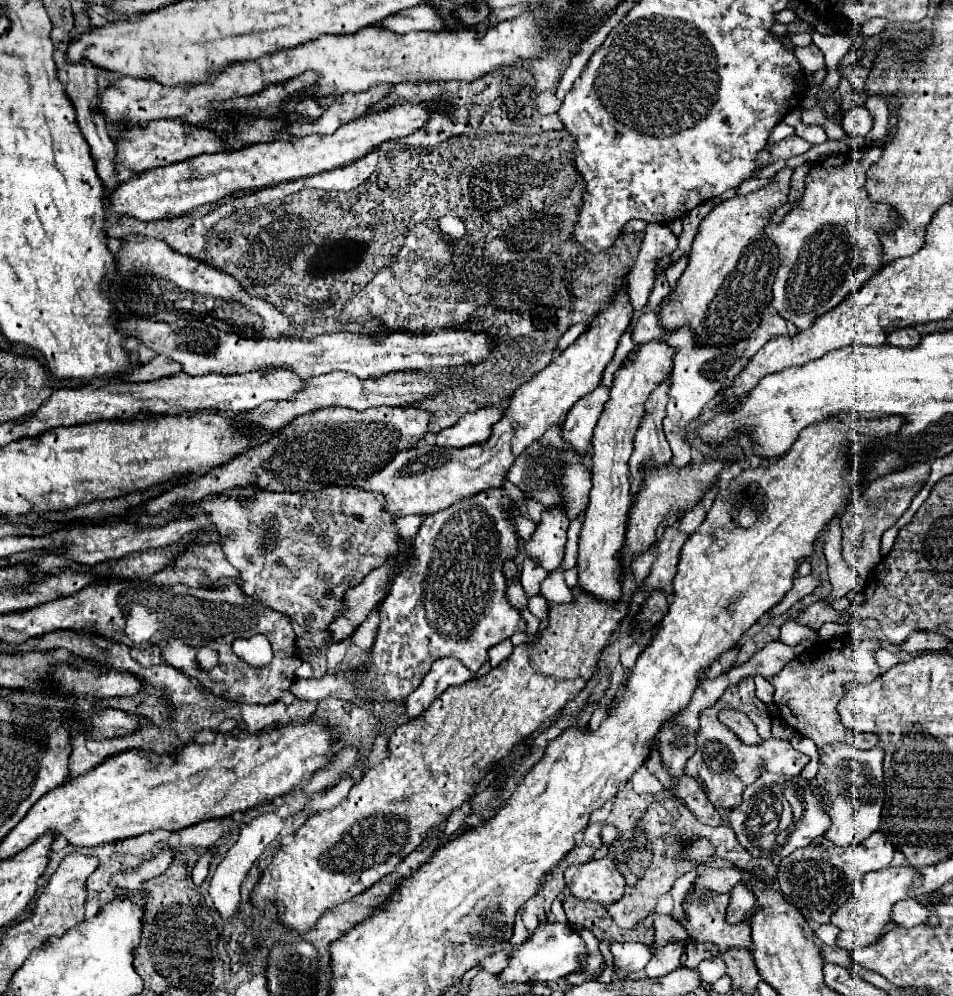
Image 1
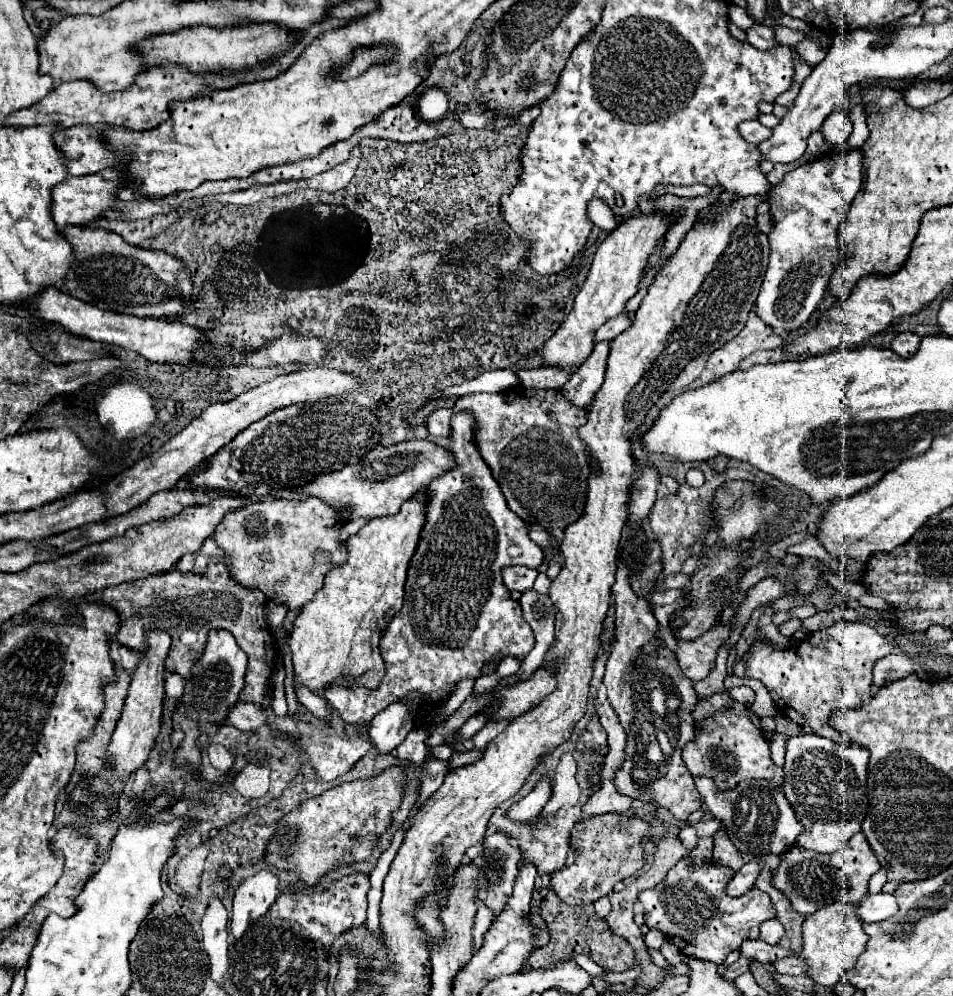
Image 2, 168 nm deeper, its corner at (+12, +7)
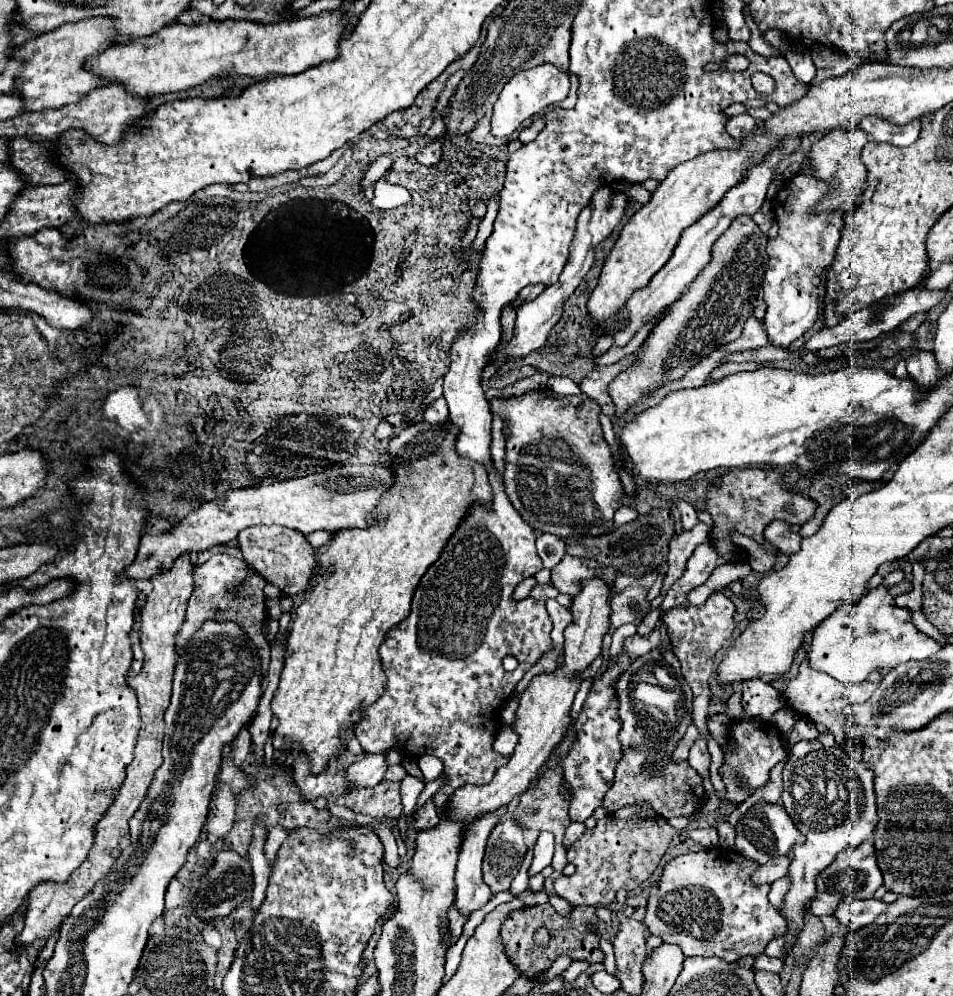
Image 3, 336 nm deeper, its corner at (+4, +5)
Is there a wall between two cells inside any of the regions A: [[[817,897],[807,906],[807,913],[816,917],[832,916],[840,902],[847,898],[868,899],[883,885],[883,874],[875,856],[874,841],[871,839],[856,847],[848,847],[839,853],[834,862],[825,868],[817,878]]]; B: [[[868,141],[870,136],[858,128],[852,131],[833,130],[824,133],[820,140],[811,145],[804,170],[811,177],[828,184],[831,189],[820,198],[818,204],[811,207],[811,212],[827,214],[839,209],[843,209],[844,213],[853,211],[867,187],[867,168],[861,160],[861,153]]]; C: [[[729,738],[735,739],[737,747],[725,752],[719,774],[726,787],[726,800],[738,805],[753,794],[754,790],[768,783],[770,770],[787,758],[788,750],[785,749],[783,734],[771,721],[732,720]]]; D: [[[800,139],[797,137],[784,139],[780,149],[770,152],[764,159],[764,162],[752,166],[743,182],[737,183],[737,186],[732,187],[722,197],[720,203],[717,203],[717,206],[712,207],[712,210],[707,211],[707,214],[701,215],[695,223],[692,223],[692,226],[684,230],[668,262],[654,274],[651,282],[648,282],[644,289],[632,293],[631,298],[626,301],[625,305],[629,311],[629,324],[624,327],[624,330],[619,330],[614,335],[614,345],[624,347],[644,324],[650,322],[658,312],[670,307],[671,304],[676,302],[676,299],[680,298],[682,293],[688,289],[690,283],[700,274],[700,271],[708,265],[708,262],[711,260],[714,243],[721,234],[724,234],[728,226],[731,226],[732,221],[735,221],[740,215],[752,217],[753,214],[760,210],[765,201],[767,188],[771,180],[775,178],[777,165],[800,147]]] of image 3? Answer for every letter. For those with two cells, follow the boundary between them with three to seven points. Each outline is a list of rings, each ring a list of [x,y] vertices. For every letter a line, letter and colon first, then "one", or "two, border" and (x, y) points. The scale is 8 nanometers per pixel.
A: one
B: one
C: one
D: one

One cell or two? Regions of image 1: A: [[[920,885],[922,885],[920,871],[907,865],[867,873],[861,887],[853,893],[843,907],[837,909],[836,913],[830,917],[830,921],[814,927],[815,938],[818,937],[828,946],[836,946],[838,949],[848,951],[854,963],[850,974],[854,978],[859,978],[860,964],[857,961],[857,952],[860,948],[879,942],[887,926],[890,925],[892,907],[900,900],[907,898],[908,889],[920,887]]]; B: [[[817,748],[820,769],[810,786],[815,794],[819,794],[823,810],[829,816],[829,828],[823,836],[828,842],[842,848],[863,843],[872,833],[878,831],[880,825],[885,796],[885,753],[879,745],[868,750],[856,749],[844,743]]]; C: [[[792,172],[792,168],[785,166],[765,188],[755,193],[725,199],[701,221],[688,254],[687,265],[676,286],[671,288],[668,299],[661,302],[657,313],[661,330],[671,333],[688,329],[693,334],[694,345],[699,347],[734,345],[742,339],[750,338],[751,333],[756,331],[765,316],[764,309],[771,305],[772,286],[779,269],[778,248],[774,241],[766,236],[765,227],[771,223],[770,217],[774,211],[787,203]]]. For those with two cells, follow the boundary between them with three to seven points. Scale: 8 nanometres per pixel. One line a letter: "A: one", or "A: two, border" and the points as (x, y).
A: two, border (828, 922), (838, 929), (835, 945)
B: one
C: one

